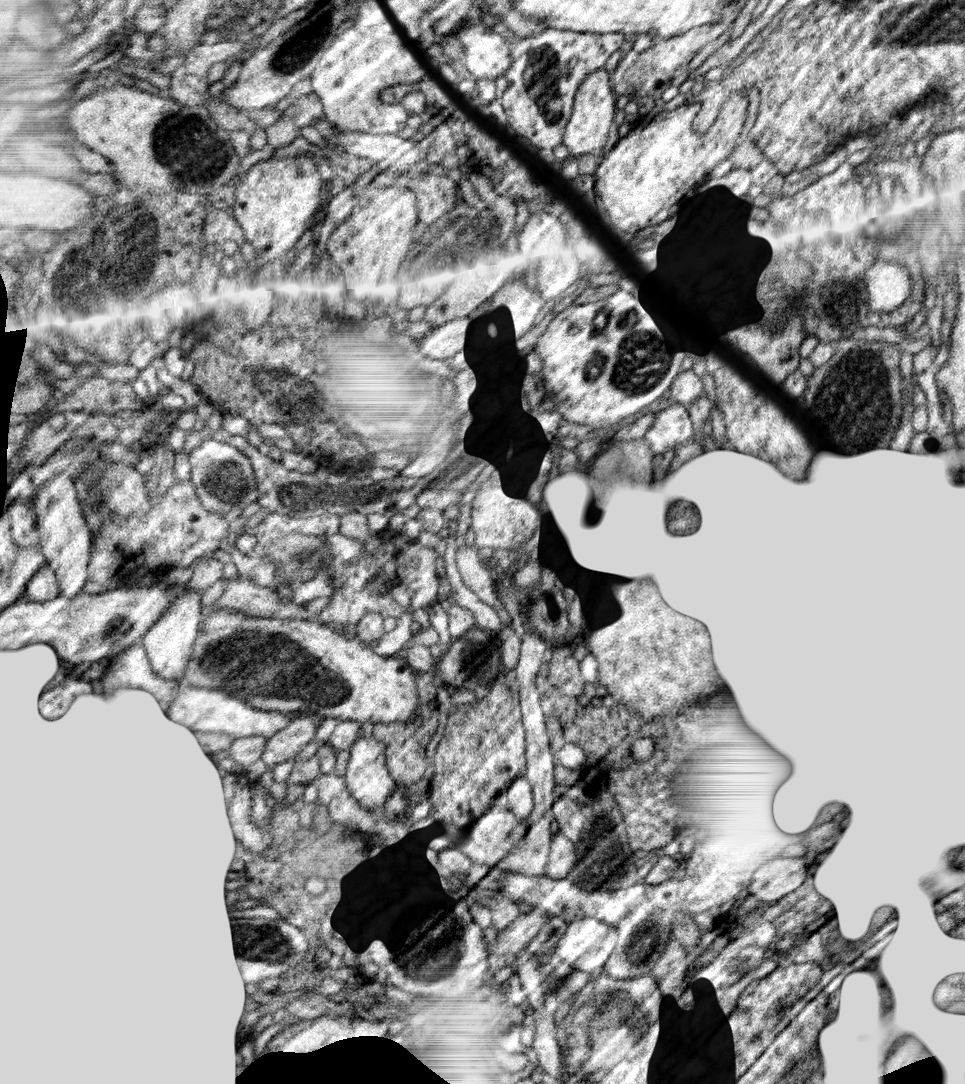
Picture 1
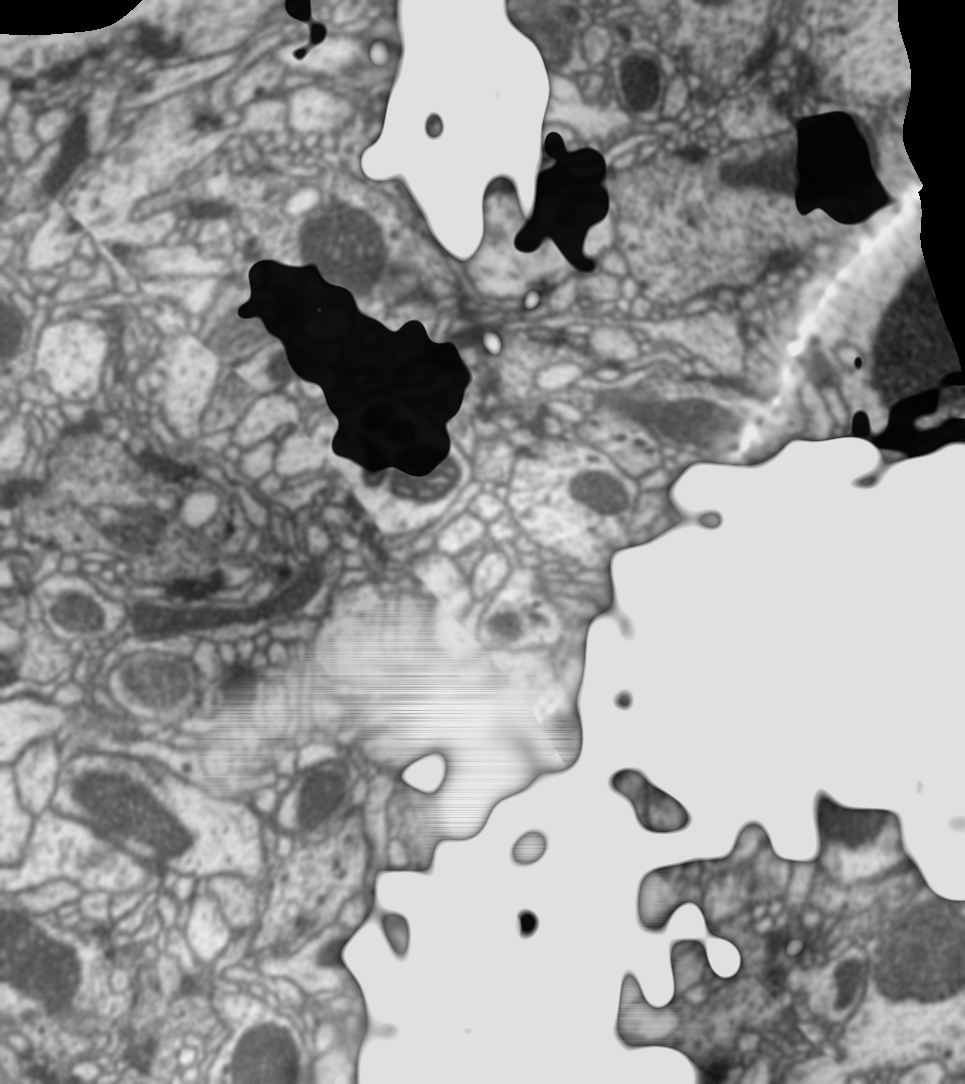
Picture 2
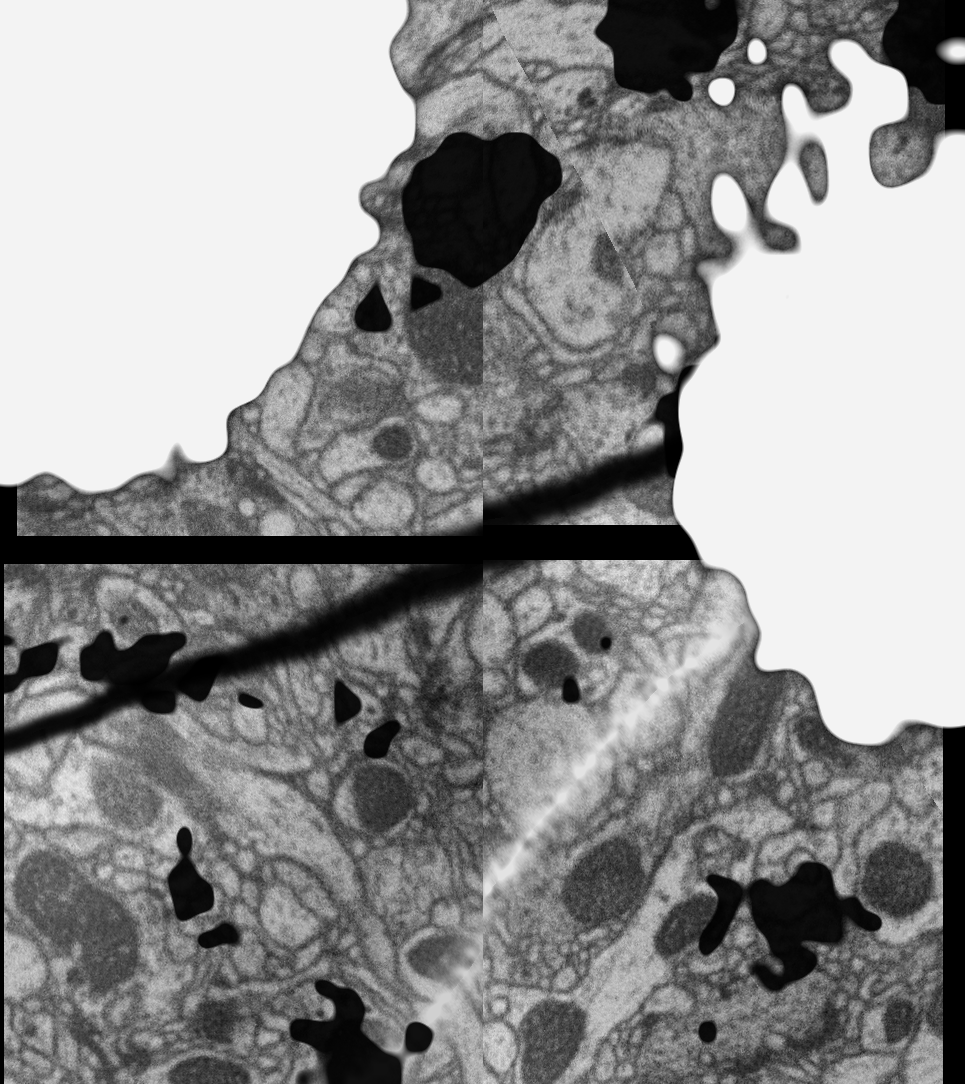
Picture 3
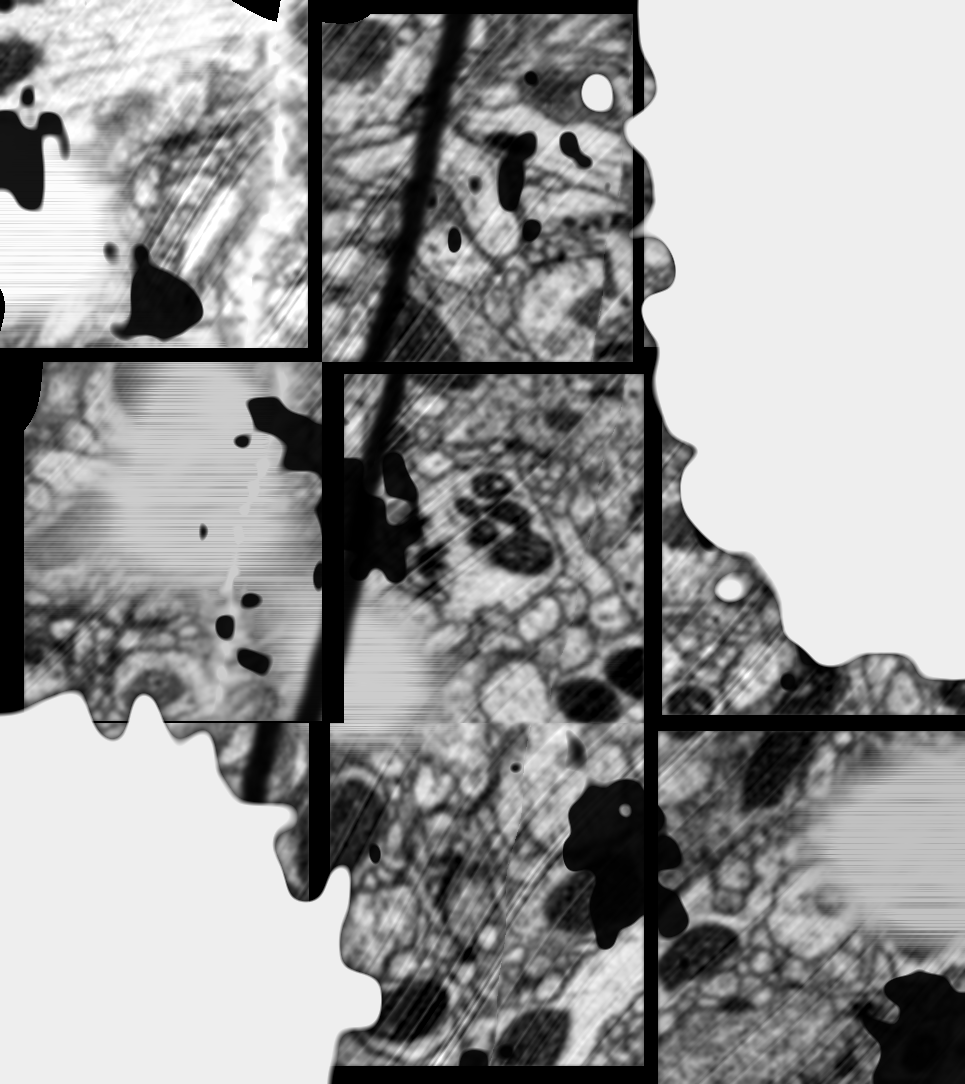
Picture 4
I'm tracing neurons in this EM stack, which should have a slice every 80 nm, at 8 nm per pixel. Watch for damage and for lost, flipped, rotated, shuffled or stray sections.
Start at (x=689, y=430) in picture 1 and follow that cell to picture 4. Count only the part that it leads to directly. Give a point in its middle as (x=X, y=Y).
(x=541, y=620)

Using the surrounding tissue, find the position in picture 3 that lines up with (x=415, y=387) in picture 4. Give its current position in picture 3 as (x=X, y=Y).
(x=419, y=387)

